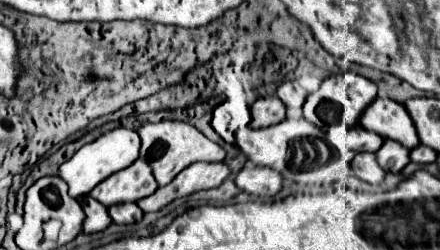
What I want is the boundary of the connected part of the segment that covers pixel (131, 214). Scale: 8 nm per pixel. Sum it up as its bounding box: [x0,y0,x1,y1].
[110,203,142,223]

